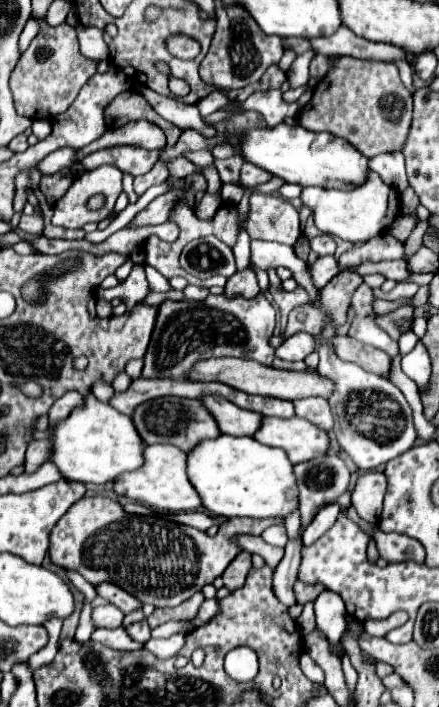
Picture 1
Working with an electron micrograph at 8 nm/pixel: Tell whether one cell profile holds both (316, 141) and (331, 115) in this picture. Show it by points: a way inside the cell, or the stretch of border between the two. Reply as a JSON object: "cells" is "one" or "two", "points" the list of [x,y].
{"cells":"two","points":[[296,125],[301,125],[310,131],[330,132],[335,136],[341,137],[350,142],[355,148],[358,148],[358,151],[361,151],[370,159]]}

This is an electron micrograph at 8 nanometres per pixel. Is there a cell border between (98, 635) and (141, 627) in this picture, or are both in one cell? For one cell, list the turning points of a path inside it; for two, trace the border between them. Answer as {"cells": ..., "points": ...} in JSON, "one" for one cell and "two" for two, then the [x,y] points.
{"cells":"two","points":[[126,628],[128,635],[133,640],[136,640],[139,644],[142,644],[142,647]]}

